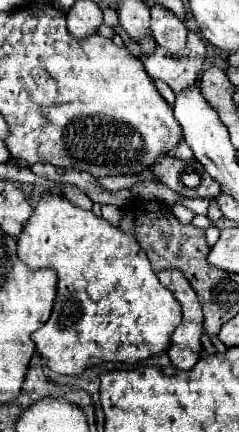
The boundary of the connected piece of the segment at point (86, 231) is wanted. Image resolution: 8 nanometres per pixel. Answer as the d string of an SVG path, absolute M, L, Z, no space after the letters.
M46 193L38 201L32 217L22 227L16 243L18 259L22 259L22 263L26 263L30 269L54 267L58 273L52 315L32 335L36 351L46 359L52 371L78 375L86 367L100 365L104 361L136 363L168 349L170 335L180 325L182 311L174 295L170 295L170 291L158 281L142 247L138 247L138 241L134 241L134 235L124 233L104 217L96 217L92 211L80 209L62 195Z

